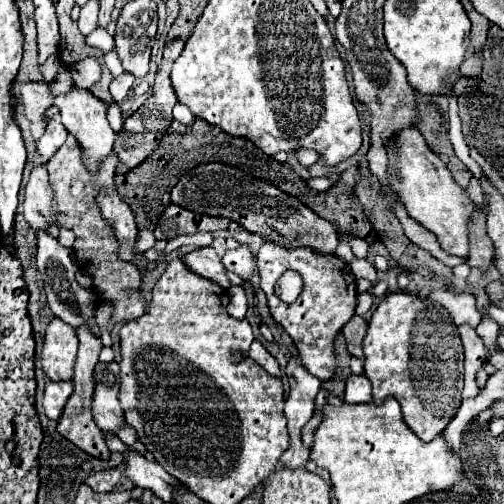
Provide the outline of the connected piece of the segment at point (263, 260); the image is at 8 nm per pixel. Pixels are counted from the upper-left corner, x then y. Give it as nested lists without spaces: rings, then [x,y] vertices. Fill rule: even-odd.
[[[264,243],[264,247],[258,251],[258,269],[260,269],[260,287],[266,293],[270,315],[292,337],[306,369],[320,381],[328,381],[330,377],[334,377],[336,371],[334,339],[344,329],[344,325],[354,317],[354,307],[358,297],[356,281],[354,275],[350,273],[350,267],[336,255],[322,255],[310,247],[284,249],[282,245]],[[288,269],[298,271],[304,279],[304,289],[300,297],[290,305],[280,301],[274,293],[276,281]]]

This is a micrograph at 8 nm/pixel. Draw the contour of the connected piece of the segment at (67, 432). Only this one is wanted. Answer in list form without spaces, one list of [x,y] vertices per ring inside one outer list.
[[[82,327],[78,331],[78,339],[80,339],[80,347],[78,347],[78,359],[76,359],[74,367],[74,375],[72,383],[74,383],[74,393],[70,395],[64,413],[58,421],[58,433],[62,437],[66,437],[68,441],[72,441],[76,447],[80,447],[82,451],[86,451],[92,457],[98,457],[102,461],[110,459],[110,451],[108,445],[104,441],[104,435],[100,431],[100,427],[96,425],[94,417],[92,417],[92,393],[94,393],[94,367],[98,363],[98,355],[102,349],[102,343],[98,337],[94,337],[86,327]]]

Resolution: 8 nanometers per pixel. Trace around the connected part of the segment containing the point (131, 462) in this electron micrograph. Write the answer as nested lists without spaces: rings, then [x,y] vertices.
[[[126,451],[126,475],[142,489],[150,489],[156,497],[166,503],[174,503],[174,491],[180,489],[180,481],[172,479],[164,467],[156,463],[148,463],[142,455],[134,451]]]

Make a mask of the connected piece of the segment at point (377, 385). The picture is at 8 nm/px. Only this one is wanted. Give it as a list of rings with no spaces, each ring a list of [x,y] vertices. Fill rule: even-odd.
[[[388,293],[372,313],[368,333],[364,337],[364,371],[372,383],[374,403],[380,405],[392,395],[402,405],[402,417],[406,425],[422,439],[432,441],[446,429],[460,407],[460,393],[464,387],[464,349],[460,343],[458,329],[450,313],[442,305],[434,305],[428,299],[420,299],[414,293]]]

